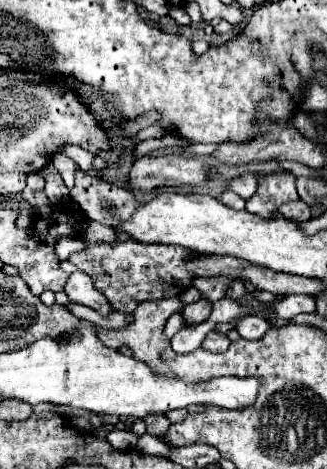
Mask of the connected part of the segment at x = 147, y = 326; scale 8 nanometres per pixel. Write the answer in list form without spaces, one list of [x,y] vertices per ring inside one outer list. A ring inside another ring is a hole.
[[[167,297],[167,299],[149,299],[149,301],[141,301],[141,305],[137,305],[133,317],[133,325],[129,327],[123,327],[123,329],[117,329],[117,331],[111,331],[111,329],[101,329],[97,327],[97,333],[101,337],[101,341],[105,341],[105,345],[109,347],[121,347],[121,345],[129,345],[133,349],[133,355],[140,361],[145,361],[155,373],[161,373],[161,375],[167,375],[167,377],[175,377],[175,374],[161,359],[161,353],[170,347],[170,339],[167,339],[163,335],[163,327],[165,327],[165,321],[169,319],[169,315],[177,313],[183,309],[183,303],[181,303],[181,297]]]

